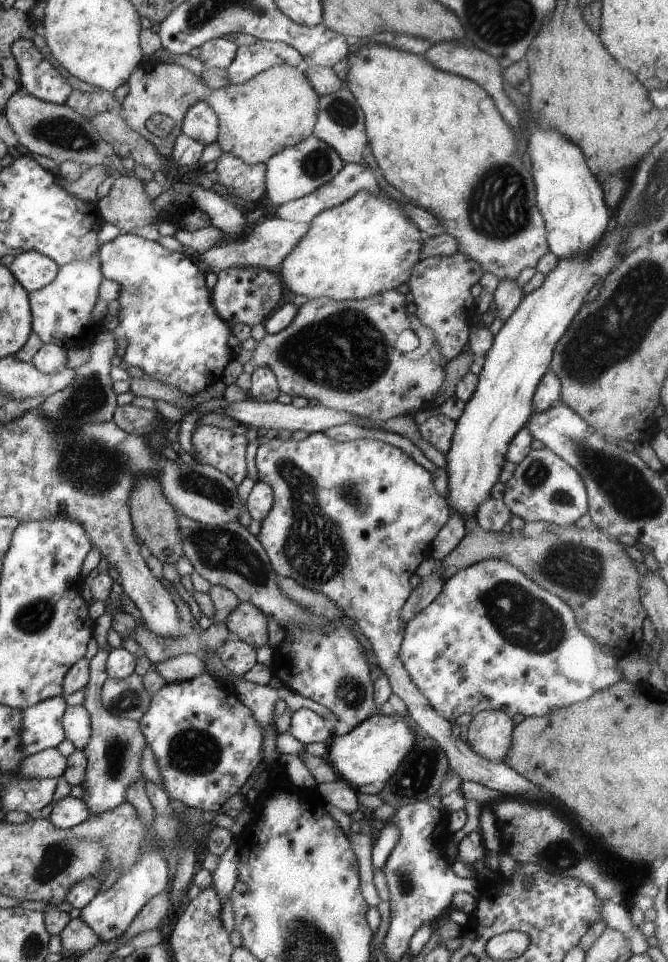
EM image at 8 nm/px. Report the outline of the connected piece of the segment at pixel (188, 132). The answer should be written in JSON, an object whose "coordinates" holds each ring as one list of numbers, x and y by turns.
{"coordinates":[[198,101,183,115,181,133,204,145,217,140,218,120,207,102]]}

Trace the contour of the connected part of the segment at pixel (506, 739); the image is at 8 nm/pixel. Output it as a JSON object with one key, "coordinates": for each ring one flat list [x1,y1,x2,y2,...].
{"coordinates":[[481,711,471,716,467,726,466,744,473,754,493,764,503,763,513,730,511,717,501,711]]}

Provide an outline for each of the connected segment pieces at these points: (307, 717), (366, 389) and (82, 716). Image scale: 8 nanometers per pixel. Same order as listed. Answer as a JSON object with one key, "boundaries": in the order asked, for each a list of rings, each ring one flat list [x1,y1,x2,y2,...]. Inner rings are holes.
{"boundaries":[[[300,708,291,713,289,730,292,740,302,745,323,742,327,744,333,732,331,727,315,712]],[[395,289,385,290,385,292,379,292,379,294,368,296,361,300,343,300,337,302,337,300,331,300,331,298,309,299,298,307,299,310,297,310,295,318,291,320,291,324,288,324,279,332,264,335,263,338,256,342,257,344,255,344,255,348,251,350,251,358,243,364,242,372,251,374,255,368,259,368,259,366,267,366,267,368,269,368,269,370,275,375,278,389,281,394,287,394,287,396,290,397,303,396,308,400,315,400,315,402,318,402,321,406,325,406,325,408,333,408,333,410,341,410,341,412,349,412,349,414,353,414,353,416,361,416,361,418,367,418,367,420,385,421,393,416,402,416,403,414,412,416,420,409,433,406,435,394,437,394,439,386,443,384,443,369,447,362,441,358,441,354,439,354,439,350,437,350,437,346,435,346,435,342,433,342,433,334,431,334,431,330,425,328,425,326,417,320,417,316,407,314,407,312,405,312,405,307,405,296],[402,330,412,330,413,334,417,336,419,344,417,344,417,347,410,352,399,352,399,350,395,350,395,346,393,346,395,340,397,340,397,336,401,334]],[[67,705,60,718,65,738,71,741,74,748,83,750,91,736,90,720,83,705]]]}

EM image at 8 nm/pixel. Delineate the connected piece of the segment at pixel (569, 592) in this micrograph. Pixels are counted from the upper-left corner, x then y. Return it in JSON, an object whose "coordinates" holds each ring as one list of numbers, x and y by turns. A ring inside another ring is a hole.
{"coordinates":[[537,521,525,523,517,530,511,529,508,534,501,530,484,530,476,526,470,532,466,532,457,546,437,562,437,572,441,572,443,580,447,580,458,570,487,558,507,561,523,572,529,580,533,580,539,588,559,596,575,614,577,626,594,638,604,653,618,659,638,649,642,641,641,622,646,617,637,588,640,575,635,568,635,561,628,556,624,545,618,542,617,538,605,534,592,525,583,528,577,528,573,524,561,527]]}

